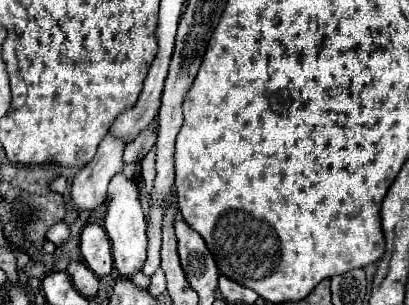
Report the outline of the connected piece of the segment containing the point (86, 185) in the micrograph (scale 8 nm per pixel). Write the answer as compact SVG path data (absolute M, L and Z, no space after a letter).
M106 136L102 144L98 146L96 156L76 172L72 180L72 206L78 212L84 210L94 210L106 200L106 188L116 172L124 172L128 178L136 176L136 166L126 166L122 162L122 152L124 152L124 142Z

